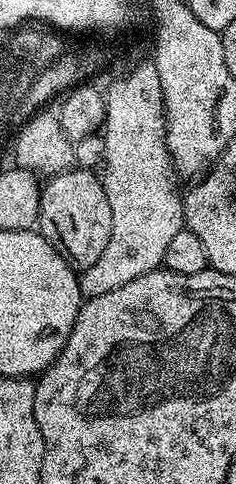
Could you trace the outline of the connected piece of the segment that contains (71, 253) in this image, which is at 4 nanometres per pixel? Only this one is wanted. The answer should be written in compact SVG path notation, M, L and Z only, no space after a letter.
M71 168L53 175L47 181L50 183L41 187L36 229L78 272L96 263L112 233L111 205L108 204L101 177L94 173L90 168Z

